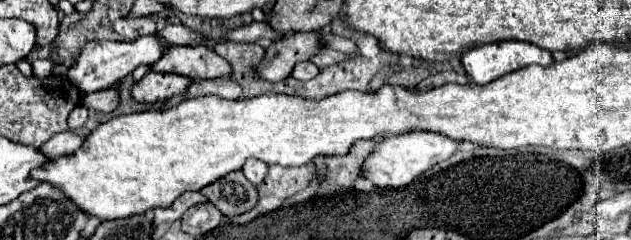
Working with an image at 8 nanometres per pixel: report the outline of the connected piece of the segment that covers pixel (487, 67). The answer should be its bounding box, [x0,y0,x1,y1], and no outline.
[462,41,554,85]

